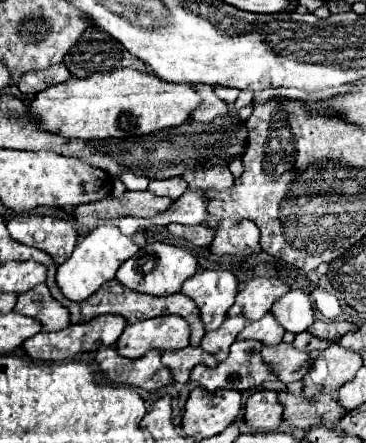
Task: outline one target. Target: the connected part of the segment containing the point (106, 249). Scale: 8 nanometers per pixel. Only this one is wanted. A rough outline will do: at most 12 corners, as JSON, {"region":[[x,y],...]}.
{"region":[[99,225],[59,265],[69,301],[85,301],[139,251]]}

